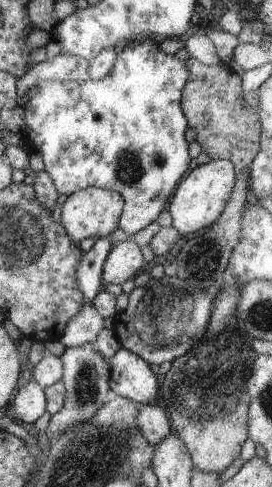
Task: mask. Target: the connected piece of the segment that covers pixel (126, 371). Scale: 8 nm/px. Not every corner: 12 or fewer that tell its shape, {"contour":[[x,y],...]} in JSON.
{"contour":[[121,347],[109,364],[116,394],[142,405],[160,396],[141,355]]}

